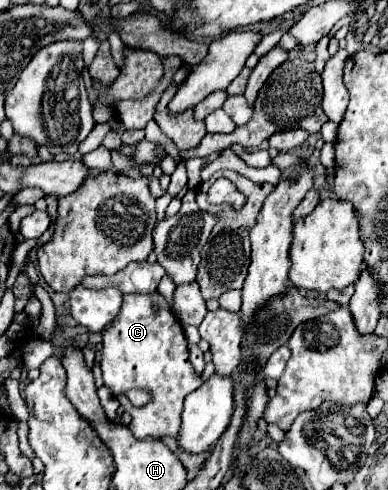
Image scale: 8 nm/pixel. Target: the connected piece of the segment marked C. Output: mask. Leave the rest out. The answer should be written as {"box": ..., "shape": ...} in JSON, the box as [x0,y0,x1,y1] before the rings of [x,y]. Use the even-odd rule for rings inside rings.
{"box":[102,295,202,439],"shape":[[[124,295],[120,315],[102,331],[102,377],[104,385],[120,397],[120,405],[132,415],[130,431],[134,437],[144,439],[148,435],[160,439],[162,435],[178,437],[180,413],[184,399],[190,391],[202,385],[200,375],[192,369],[188,341],[176,313],[170,303],[160,295]],[[158,303],[158,313],[152,309]],[[128,389],[144,389],[152,399],[144,407],[134,407],[124,393]]]}

